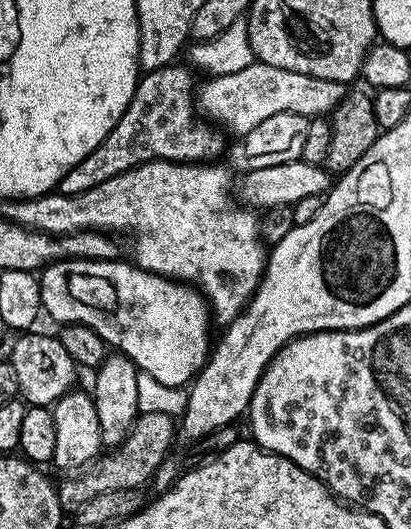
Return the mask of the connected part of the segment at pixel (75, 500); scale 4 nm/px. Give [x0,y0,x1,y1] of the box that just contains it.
[57,411,176,512]

